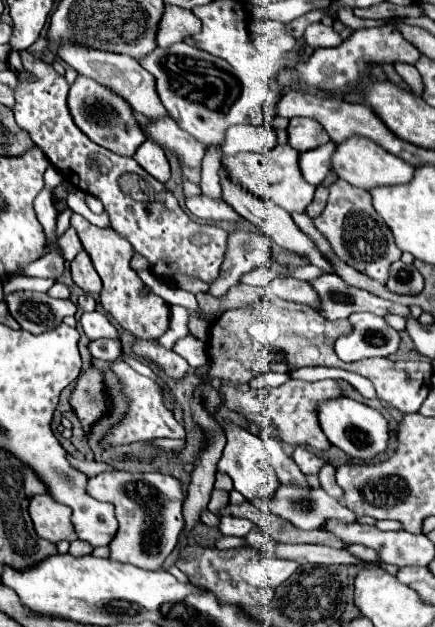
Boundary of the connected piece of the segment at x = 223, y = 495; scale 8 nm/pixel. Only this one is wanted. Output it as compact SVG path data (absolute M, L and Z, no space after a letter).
M213 490L207 508L213 514L217 514L217 510L221 510L221 506L225 506L225 504L229 504L229 492L225 492L225 490Z

